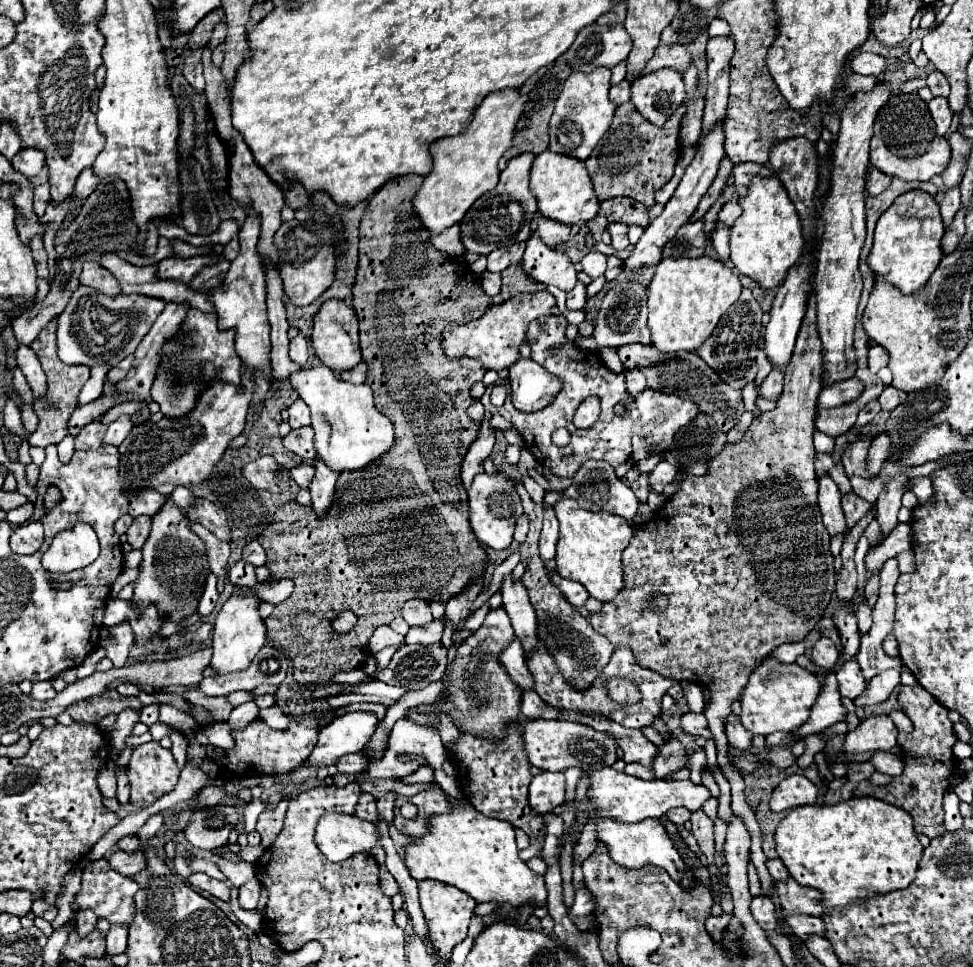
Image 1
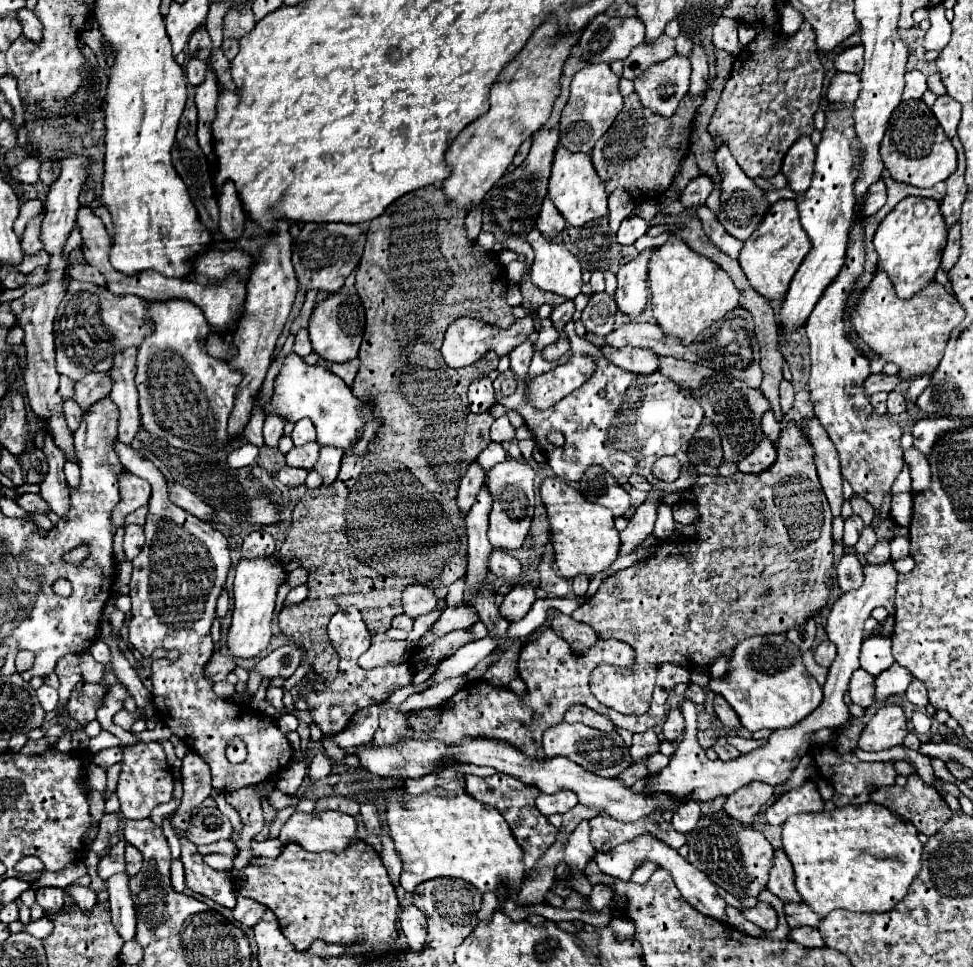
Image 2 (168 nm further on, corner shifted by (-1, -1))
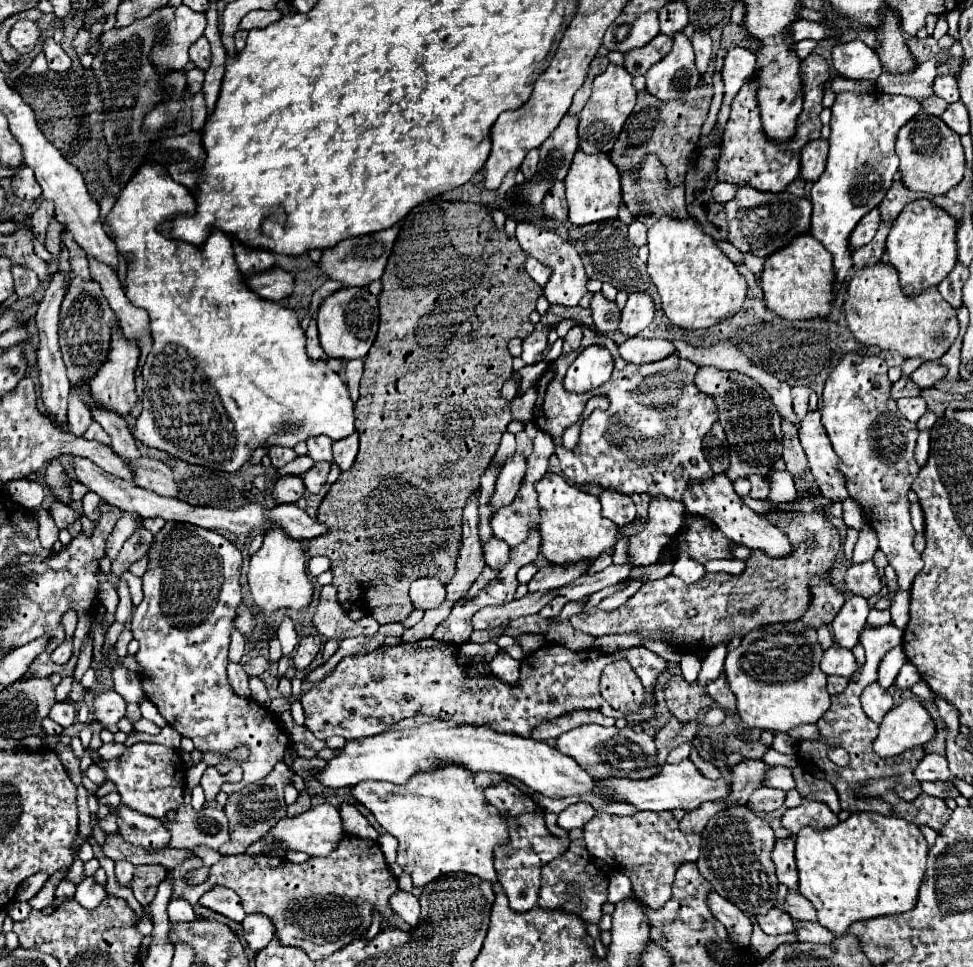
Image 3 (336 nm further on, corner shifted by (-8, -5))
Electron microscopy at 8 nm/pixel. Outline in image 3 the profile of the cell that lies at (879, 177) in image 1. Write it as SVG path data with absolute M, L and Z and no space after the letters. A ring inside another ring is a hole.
M874 208L856 224L856 230L852 230L852 238L850 238L852 250L868 244L874 238L878 224L880 224L880 214L878 214L878 208Z

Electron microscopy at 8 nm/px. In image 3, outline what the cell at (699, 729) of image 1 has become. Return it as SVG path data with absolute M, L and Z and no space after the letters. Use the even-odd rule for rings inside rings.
M744 760L740 764L731 767L732 794L728 798L728 804L746 804L748 796L764 784L764 774L770 770L768 764L762 760Z

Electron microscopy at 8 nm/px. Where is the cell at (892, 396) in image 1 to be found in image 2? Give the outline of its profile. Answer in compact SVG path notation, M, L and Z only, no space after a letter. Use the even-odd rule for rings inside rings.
M889 392L889 398L887 398L887 412L889 414L901 414L901 412L905 412L907 410L907 400L905 400L905 396L901 394L901 392Z

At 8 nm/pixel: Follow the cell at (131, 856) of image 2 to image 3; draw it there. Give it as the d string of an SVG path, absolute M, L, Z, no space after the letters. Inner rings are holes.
M158 864L136 866L134 868L132 892L134 892L136 900L142 906L150 906L152 904L152 900L156 896L156 890L158 890L158 884L164 880L164 874L166 874L166 868L158 866Z

